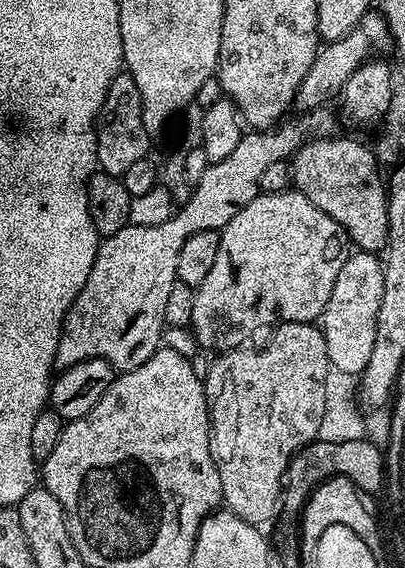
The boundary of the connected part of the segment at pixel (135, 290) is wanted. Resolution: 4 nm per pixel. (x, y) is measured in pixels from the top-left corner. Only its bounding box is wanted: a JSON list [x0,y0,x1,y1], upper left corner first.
[54,106,339,373]

